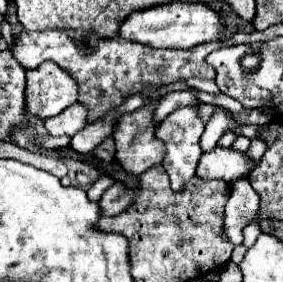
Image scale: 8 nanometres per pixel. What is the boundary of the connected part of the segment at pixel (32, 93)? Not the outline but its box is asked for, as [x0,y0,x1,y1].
[25,61,77,119]

